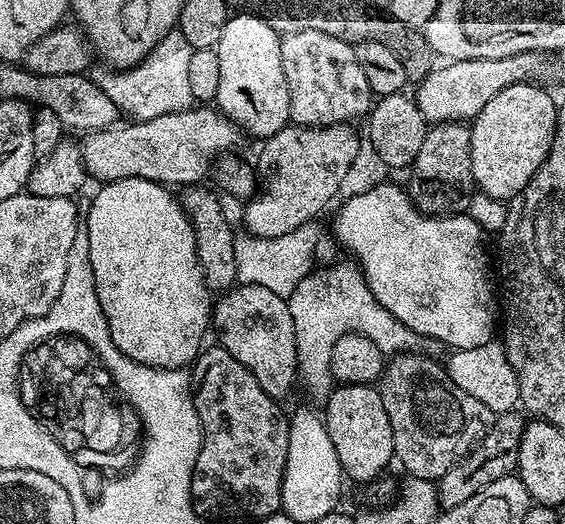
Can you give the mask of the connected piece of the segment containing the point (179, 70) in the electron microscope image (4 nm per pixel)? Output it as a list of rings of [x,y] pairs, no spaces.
[[[176,28],[133,68],[112,69],[97,64],[90,69],[89,77],[114,102],[118,111],[124,115],[126,113],[130,119],[150,120],[160,114],[185,112],[195,102],[188,84],[188,60],[192,53],[193,48],[187,38]]]

